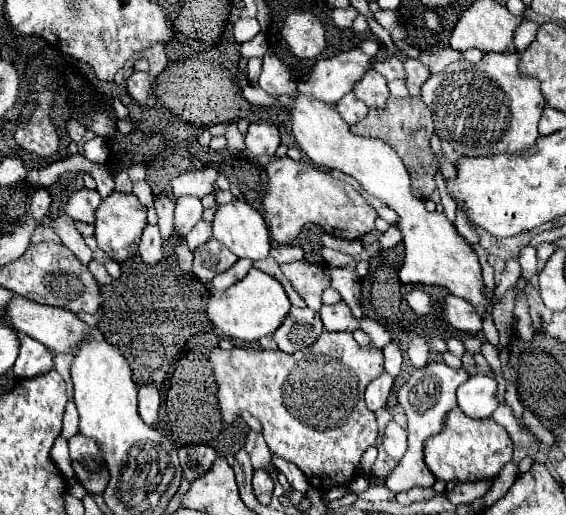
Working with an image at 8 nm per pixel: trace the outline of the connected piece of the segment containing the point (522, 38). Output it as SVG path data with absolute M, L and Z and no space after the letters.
M523 20L517 30L515 30L515 38L513 38L513 44L517 48L517 52L523 52L531 42L533 38L537 36L537 30L539 30L539 24L533 22L533 20Z

